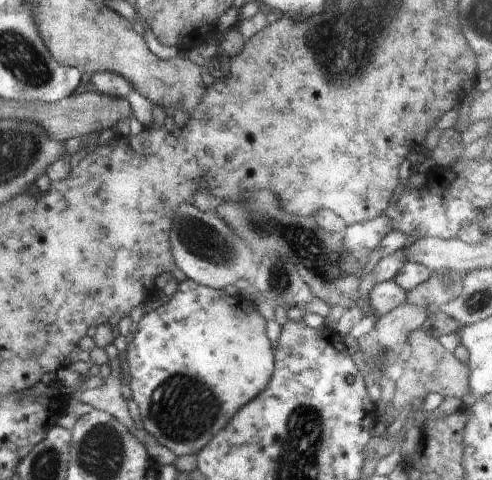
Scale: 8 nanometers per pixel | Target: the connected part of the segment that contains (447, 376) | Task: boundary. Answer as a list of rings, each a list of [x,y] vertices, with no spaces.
[[[427,328],[413,331],[407,344],[410,351],[405,355],[406,365],[402,370],[402,376],[396,381],[396,394],[393,398],[394,408],[402,410],[410,400],[417,399],[420,395],[436,393],[445,397],[462,399],[470,394],[470,368],[462,363],[439,342],[437,336],[429,333]]]

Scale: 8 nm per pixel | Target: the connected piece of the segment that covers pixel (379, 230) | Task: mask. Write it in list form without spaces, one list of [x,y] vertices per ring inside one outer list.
[[[382,214],[366,222],[348,225],[344,231],[342,244],[360,262],[360,265],[365,266],[369,254],[379,246],[380,241],[390,231],[392,231],[390,218]]]

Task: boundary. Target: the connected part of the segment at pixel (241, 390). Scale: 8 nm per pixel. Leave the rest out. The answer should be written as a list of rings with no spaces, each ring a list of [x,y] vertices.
[[[189,279],[180,282],[176,292],[171,296],[172,300],[170,302],[166,302],[160,308],[144,314],[142,320],[134,326],[126,350],[126,364],[128,364],[128,375],[130,376],[131,398],[140,409],[140,418],[144,422],[144,432],[154,436],[158,444],[168,448],[178,457],[180,455],[197,454],[202,448],[205,448],[206,444],[209,444],[210,440],[217,436],[218,432],[222,431],[246,404],[255,400],[264,392],[271,380],[275,368],[275,359],[271,342],[266,335],[266,320],[259,314],[252,297],[248,298],[241,294],[229,296],[224,289],[212,289]]]

